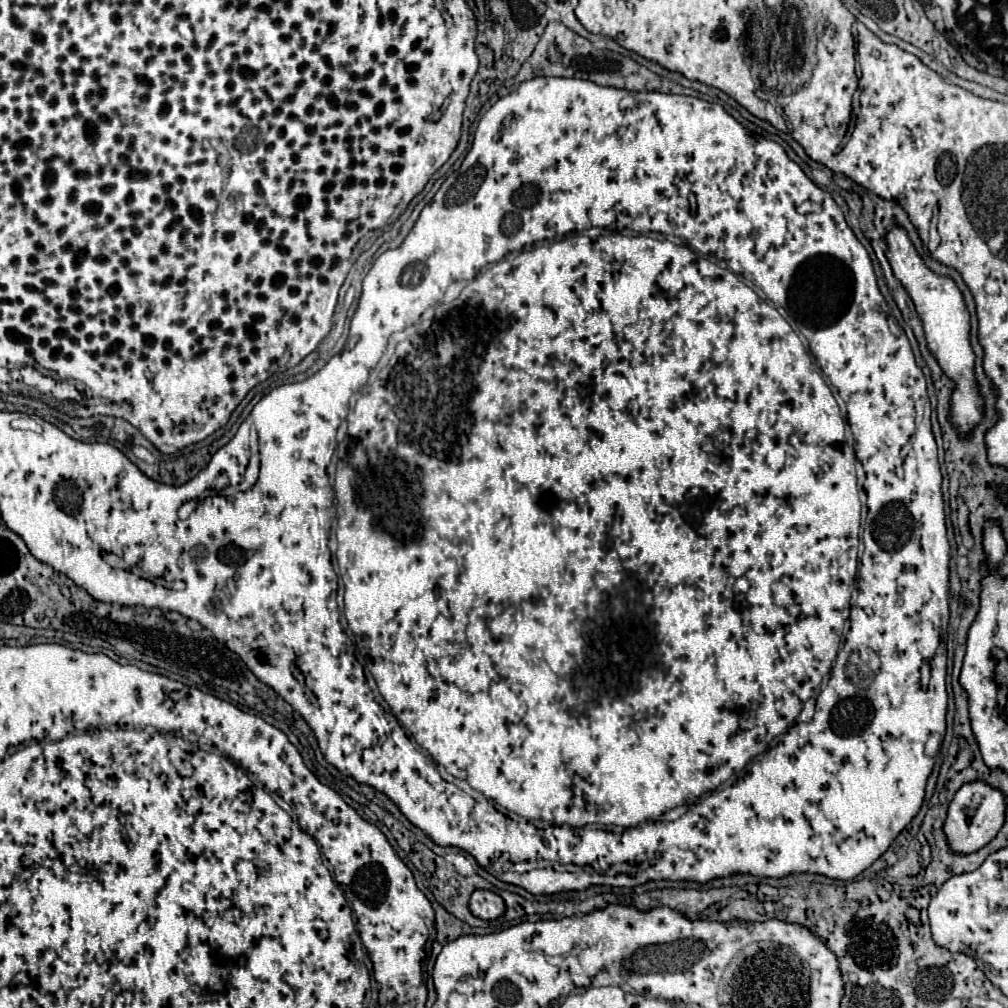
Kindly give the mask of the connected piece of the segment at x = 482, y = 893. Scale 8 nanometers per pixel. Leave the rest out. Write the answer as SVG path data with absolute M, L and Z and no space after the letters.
M474 890L474 894L470 896L470 910L482 920L496 920L504 914L506 904L498 894L490 890Z

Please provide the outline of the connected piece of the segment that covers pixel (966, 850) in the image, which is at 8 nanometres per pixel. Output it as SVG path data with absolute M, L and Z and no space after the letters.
M986 782L964 784L948 806L948 816L944 822L944 834L950 844L950 850L956 854L970 854L986 846L1002 828L1006 812L1006 798L1000 790L990 788Z

